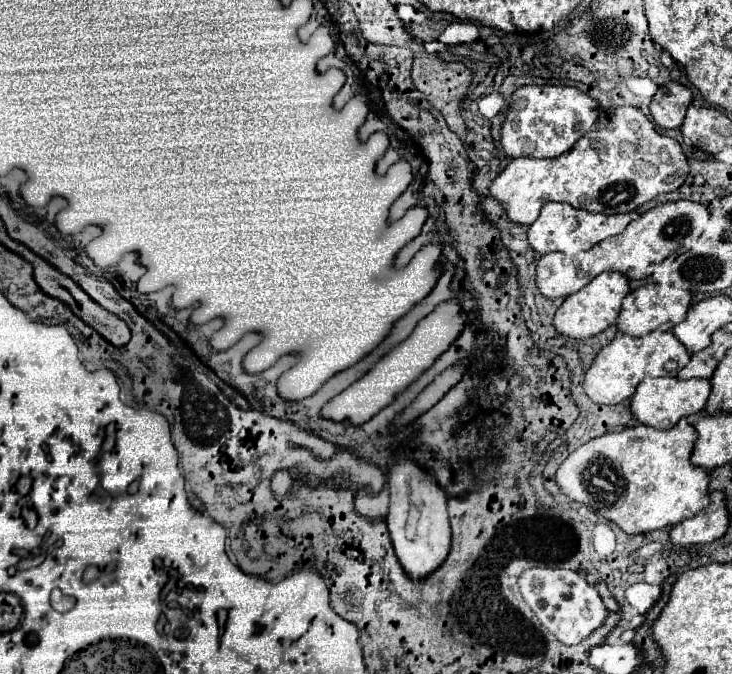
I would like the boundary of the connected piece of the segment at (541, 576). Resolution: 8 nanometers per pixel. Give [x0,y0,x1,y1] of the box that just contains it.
[519,568,609,644]

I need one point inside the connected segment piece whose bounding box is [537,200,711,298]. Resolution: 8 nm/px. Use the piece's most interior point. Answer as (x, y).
(654, 235)

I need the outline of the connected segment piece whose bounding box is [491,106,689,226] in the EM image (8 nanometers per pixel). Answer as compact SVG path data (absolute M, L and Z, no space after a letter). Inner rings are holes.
M621 106L611 110L601 110L597 118L597 126L577 144L561 154L559 158L515 158L493 182L491 182L491 196L499 200L515 224L533 224L539 216L539 210L545 202L567 202L573 208L589 210L589 212L605 212L605 214L619 214L619 212L633 212L641 204L653 200L659 194L677 190L689 174L689 162L683 154L677 140L663 136L655 130L651 120L633 106Z

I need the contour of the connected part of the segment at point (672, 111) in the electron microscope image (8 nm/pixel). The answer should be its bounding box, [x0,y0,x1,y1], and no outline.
[651,82,691,128]

